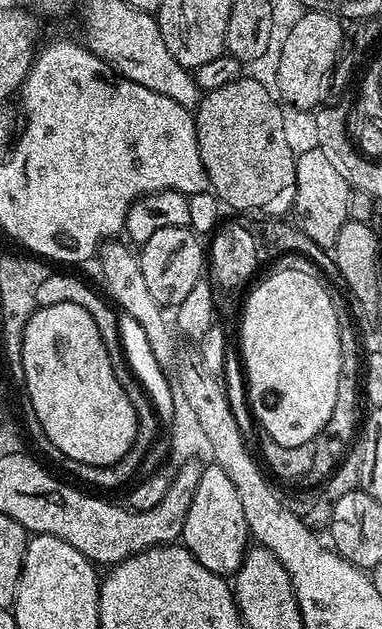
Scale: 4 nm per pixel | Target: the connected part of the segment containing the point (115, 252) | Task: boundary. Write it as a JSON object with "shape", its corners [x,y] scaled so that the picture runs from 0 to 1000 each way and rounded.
{"shape":[[[288,382],[262,390],[259,412],[264,410],[264,429],[277,440],[275,448],[306,477],[304,485],[314,494],[348,502],[364,517],[380,523],[398,568],[416,576],[416,582],[429,590],[450,590],[448,585],[455,582],[463,566],[455,526],[448,518],[442,521],[424,499],[429,498],[424,486],[406,479],[385,458],[380,444],[366,432],[361,409],[330,386],[322,390],[312,385],[319,383]]]}

